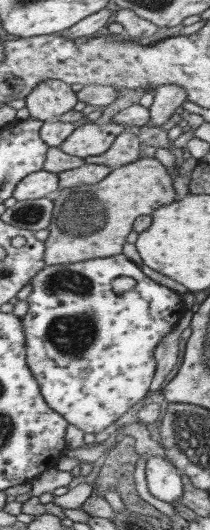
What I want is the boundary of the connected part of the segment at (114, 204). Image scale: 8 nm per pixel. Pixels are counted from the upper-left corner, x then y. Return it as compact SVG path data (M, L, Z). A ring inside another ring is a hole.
M140 157L139 159L136 159L135 161L132 161L131 163L128 163L123 167L113 169L103 179L100 179L97 183L92 183L91 185L68 187L67 190L63 190L62 187L59 187L59 189L56 190L51 196L53 210L49 225L50 234L47 235L47 238L44 241L44 252L42 255L44 266L78 263L83 262L83 260L85 259L111 257L112 255L122 253L123 245L126 243L127 234L132 230L133 220L138 215L150 215L155 211L155 208L159 207L160 205L167 205L169 202L173 200L173 195L175 195L175 191L171 186L171 177L169 177L169 173L167 173L162 163L157 161L154 157L153 158Z

